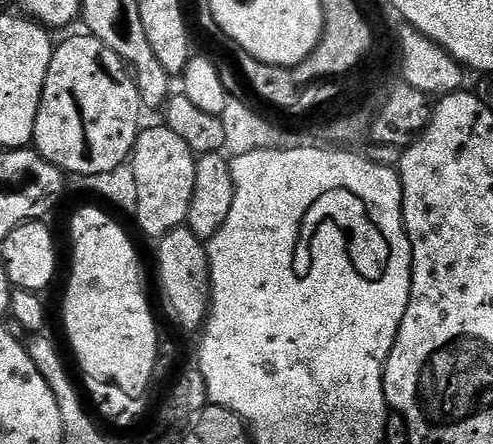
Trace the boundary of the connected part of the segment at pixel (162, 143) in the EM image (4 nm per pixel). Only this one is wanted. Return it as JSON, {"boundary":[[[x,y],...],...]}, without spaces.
{"boundary":[[[156,123],[153,129],[141,128],[136,137],[136,146],[132,149],[130,164],[134,171],[134,184],[138,186],[138,207],[134,214],[136,225],[148,237],[159,239],[170,231],[181,228],[187,222],[190,211],[190,199],[194,199],[194,171],[197,154],[186,147],[186,143],[174,131],[167,129],[162,123]]]}

